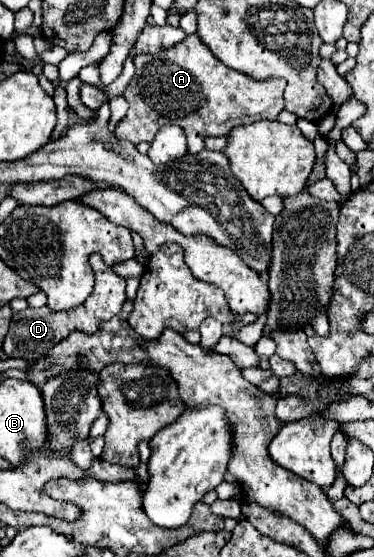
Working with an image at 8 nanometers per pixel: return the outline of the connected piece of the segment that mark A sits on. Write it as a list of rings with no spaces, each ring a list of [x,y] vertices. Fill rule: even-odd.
[[[188,35],[184,41],[156,55],[142,53],[134,57],[134,65],[136,73],[124,91],[130,109],[116,127],[116,137],[134,145],[142,141],[152,143],[158,129],[170,123],[184,129],[188,137],[188,153],[196,155],[202,151],[204,137],[220,137],[240,125],[260,119],[276,119],[284,109],[282,93],[286,79],[268,77],[258,81],[230,69],[218,61],[204,43],[200,43],[198,35]]]

